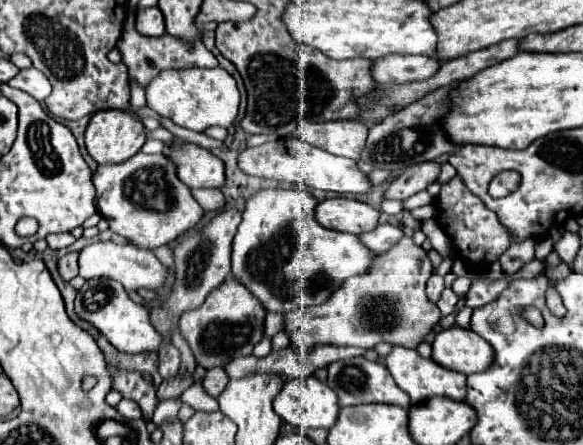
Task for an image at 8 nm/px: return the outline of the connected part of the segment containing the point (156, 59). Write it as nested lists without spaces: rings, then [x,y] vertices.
[[[128,17],[126,23],[124,23],[122,37],[120,37],[120,41],[118,41],[116,47],[120,49],[122,61],[128,67],[130,81],[136,81],[142,89],[146,89],[148,87],[148,81],[152,81],[154,77],[158,77],[158,73],[162,73],[166,69],[186,69],[186,67],[188,69],[190,67],[208,67],[208,69],[212,69],[212,67],[216,67],[218,61],[216,61],[216,57],[210,51],[206,51],[202,39],[203,33],[210,30],[216,30],[216,24],[207,23],[200,28],[200,43],[196,43],[196,45],[184,45],[178,39],[174,39],[172,35],[168,35],[168,33],[164,37],[160,37],[160,39],[144,37],[144,35],[140,35],[134,29],[134,19]]]

